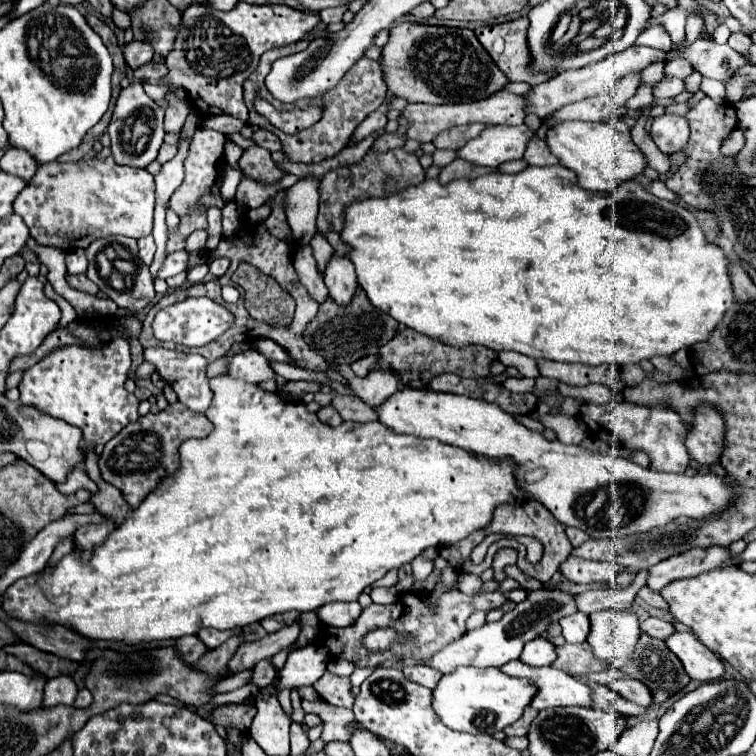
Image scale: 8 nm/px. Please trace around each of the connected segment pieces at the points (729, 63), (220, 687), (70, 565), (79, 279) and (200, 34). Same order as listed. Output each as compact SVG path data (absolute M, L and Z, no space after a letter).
M698 39L688 49L680 53L680 57L688 59L696 71L700 71L704 77L726 81L740 65L748 63L746 57L742 57L738 51L730 49L728 45L718 45L712 39Z
M248 669L248 671L240 671L240 673L236 673L236 675L232 675L232 677L228 677L228 679L222 679L222 683L218 683L216 685L216 691L218 693L224 693L224 691L234 691L234 689L238 689L238 687L242 687L242 685L246 685L250 679L252 679L252 669Z
M218 375L212 379L214 399L206 411L206 417L214 423L214 431L204 439L188 439L180 445L180 469L164 477L158 487L144 499L144 503L132 511L124 523L114 529L102 547L94 549L90 563L80 563L80 557L74 553L66 555L50 575L36 573L24 579L18 579L8 587L2 599L2 607L8 615L28 621L48 621L72 627L84 637L92 639L116 639L116 641L152 641L152 639L170 639L182 635L196 635L202 627L214 629L234 629L236 625L244 627L254 621L262 621L268 615L286 613L286 611L318 611L322 605L332 601L356 601L366 585L382 579L390 569L398 569L402 563L412 561L426 547L444 547L458 543L472 535L478 529L492 523L492 515L500 505L518 505L532 501L516 479L516 463L510 457L492 459L484 455L472 455L464 449L440 443L438 439L420 439L414 435L392 433L378 421L372 423L354 423L344 421L340 427L330 427L320 423L314 413L308 413L304 403L286 401L274 393L262 391L254 383L236 381L228 375Z
M66 275L66 281L68 281L70 287L74 287L78 291L86 291L86 293L92 293L92 295L98 293L96 283L92 283L86 275Z
M240 1L232 11L216 11L214 7L192 3L182 11L174 47L166 57L168 73L162 81L182 85L200 117L234 115L248 121L242 85L256 71L260 55L276 45L300 41L318 23L318 15L288 5L250 5Z

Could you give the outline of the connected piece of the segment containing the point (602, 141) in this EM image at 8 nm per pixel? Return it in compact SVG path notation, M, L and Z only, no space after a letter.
M622 119L600 123L564 121L548 131L546 143L550 153L560 159L560 165L580 175L580 187L590 191L614 191L618 183L634 179L646 167L640 149L632 143L630 127Z

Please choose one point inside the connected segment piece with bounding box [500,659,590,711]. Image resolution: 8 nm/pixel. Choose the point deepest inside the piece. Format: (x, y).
(554, 688)

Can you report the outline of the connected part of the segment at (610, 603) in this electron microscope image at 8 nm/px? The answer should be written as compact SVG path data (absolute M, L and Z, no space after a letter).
M640 569L634 583L620 591L620 589L594 589L594 591L584 591L582 595L578 595L578 607L584 613L596 613L596 611L604 611L604 609L618 609L618 611L626 611L632 607L634 597L638 593L640 587L646 585L648 579L648 571L650 569Z

